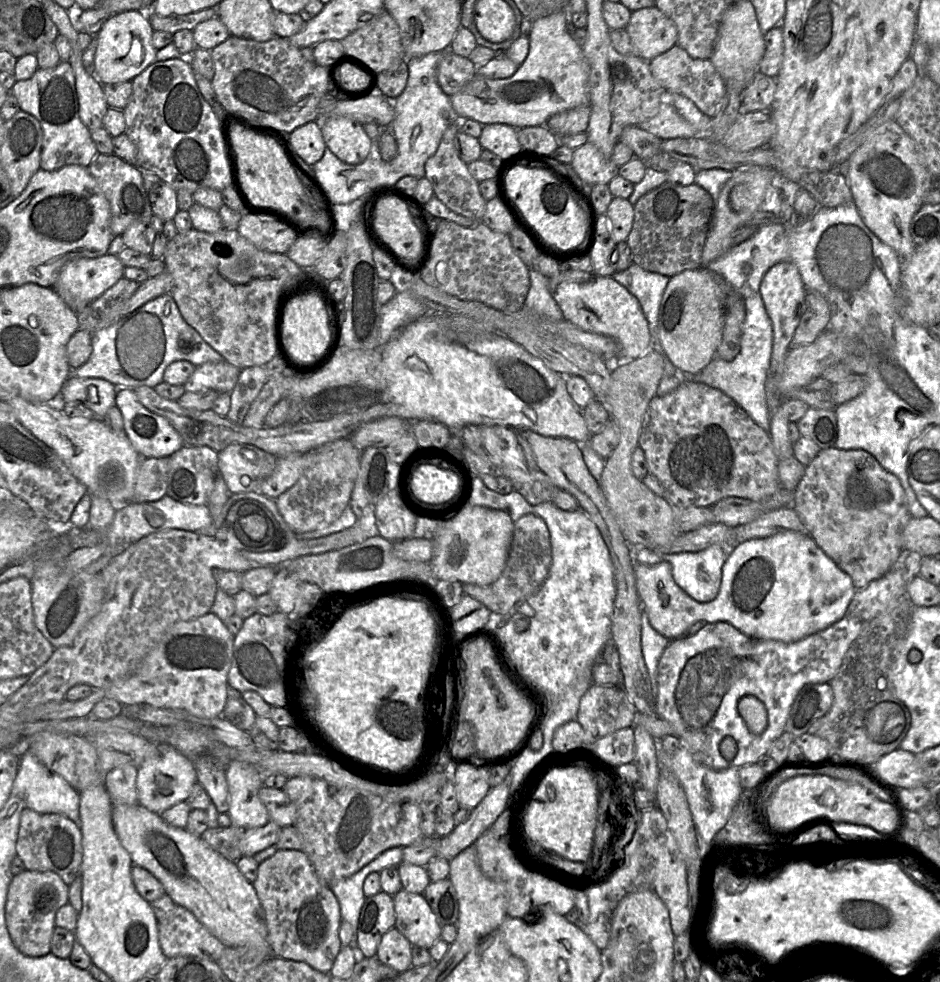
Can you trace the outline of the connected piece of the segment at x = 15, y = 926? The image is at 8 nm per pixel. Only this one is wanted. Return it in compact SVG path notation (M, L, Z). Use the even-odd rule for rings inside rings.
M30 871L13 876L5 905L6 926L14 946L28 957L42 957L51 951L57 911L68 903L69 886L54 872Z

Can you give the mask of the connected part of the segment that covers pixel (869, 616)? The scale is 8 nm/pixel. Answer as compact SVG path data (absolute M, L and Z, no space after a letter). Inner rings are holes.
M901 558L882 577L856 590L842 619L820 632L792 643L751 638L723 621L705 624L695 635L683 635L671 640L658 663L657 715L673 726L681 746L686 747L693 758L706 767L725 770L756 764L785 731L789 711L798 693L807 685L830 682L840 668L851 644L863 629L875 617L907 596L907 583L906 567ZM751 695L764 704L768 714L767 728L760 735L748 730L738 712L740 699Z

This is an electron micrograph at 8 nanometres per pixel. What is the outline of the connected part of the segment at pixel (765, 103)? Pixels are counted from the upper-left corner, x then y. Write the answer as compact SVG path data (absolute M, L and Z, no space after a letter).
M758 70L742 92L741 113L770 109L776 88L776 78Z

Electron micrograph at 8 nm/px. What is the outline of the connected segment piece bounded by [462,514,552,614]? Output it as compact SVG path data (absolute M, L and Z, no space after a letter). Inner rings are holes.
M527 514L514 523L514 534L506 565L499 578L488 586L462 583L464 595L484 604L491 612L509 613L518 602L535 595L547 579L552 563L550 533L544 520Z

